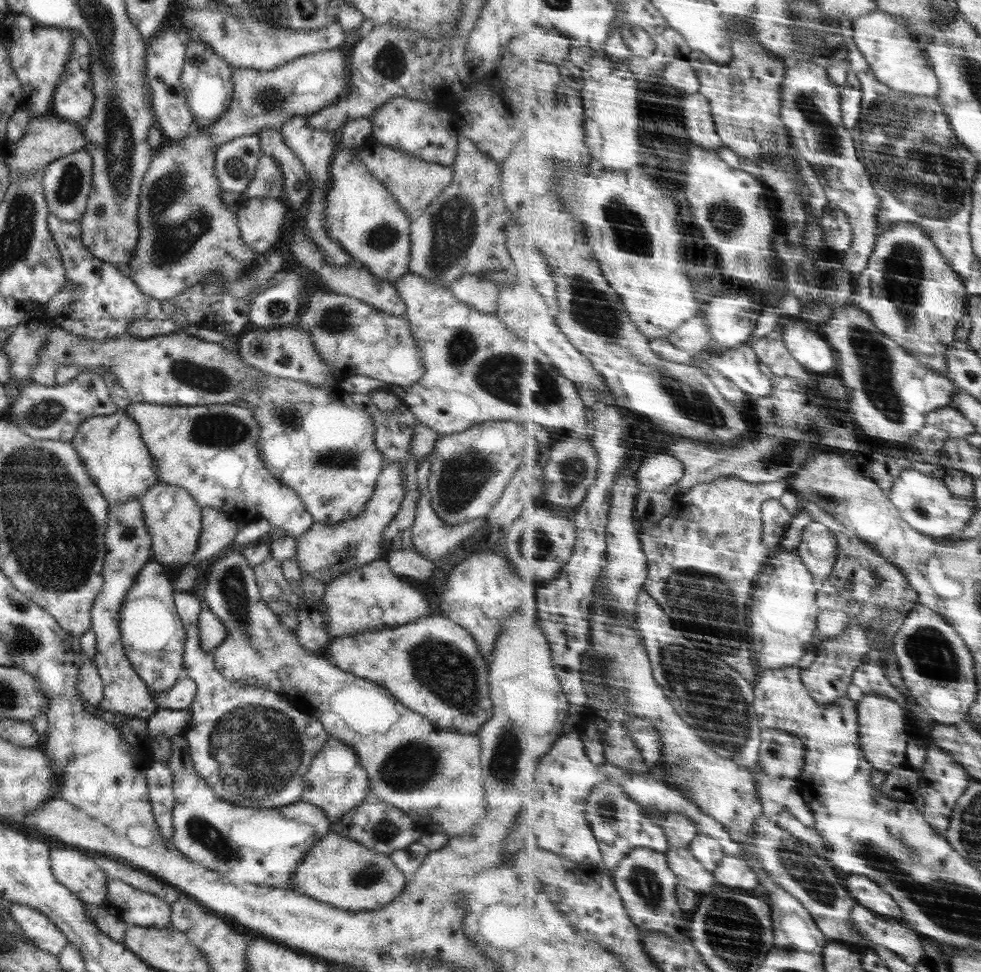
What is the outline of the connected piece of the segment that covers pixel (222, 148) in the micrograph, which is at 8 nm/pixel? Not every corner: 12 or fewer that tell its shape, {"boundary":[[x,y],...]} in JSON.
{"boundary":[[258,135],[219,145],[223,190],[244,194],[261,156]]}

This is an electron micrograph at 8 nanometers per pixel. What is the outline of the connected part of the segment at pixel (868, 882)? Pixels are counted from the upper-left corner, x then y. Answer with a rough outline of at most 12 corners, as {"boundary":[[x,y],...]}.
{"boundary":[[866,876],[848,878],[850,892],[874,910],[894,910],[894,896]]}

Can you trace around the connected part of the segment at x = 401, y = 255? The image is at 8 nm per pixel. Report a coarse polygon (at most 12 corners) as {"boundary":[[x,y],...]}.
{"boundary":[[336,148],[328,235],[393,284],[412,218],[357,149]]}

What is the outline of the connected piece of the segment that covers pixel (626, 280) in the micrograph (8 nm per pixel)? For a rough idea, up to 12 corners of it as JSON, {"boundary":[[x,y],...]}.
{"boundary":[[566,170],[610,285],[650,340],[702,316],[680,204],[652,174]]}

